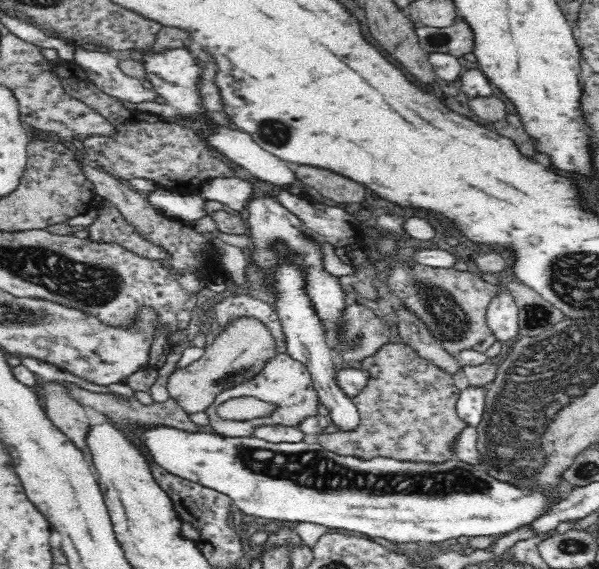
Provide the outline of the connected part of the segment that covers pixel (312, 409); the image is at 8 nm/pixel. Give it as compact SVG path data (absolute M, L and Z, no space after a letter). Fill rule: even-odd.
M280 353L278 357L274 357L266 365L266 371L262 371L262 375L258 375L254 381L250 381L246 385L240 385L240 387L234 387L234 389L228 389L228 391L216 395L216 399L208 405L208 415L210 415L210 421L212 421L212 427L214 427L216 435L220 435L220 437L238 437L240 439L240 437L254 437L258 427L298 427L308 417L316 417L318 415L320 403L322 403L320 393L316 391L312 375L306 369L306 365L300 363L298 359L290 357L288 353ZM248 395L256 397L256 399L262 399L266 403L278 405L278 411L272 417L266 417L262 421L260 419L248 421L248 427L226 427L226 421L222 421L222 417L214 413L216 405L222 405L224 401L228 401L232 397L248 397Z

